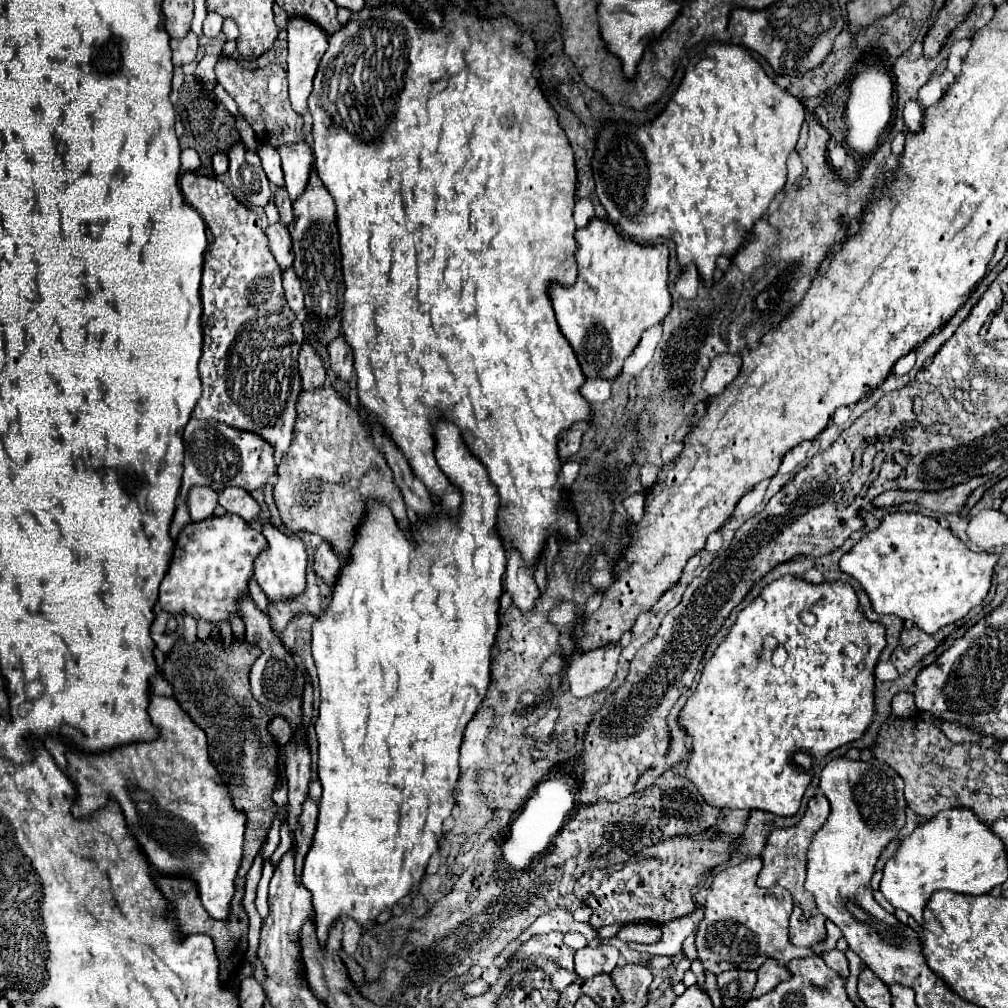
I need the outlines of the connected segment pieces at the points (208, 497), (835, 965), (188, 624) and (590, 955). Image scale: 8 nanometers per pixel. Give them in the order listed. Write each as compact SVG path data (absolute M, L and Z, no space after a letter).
M192 486L188 490L188 512L192 522L200 522L204 518L210 518L214 508L218 506L216 502L218 492L214 492L208 486Z
M830 950L826 954L822 954L822 960L826 962L826 966L830 966L834 972L838 972L842 978L848 978L848 960L844 956L844 952L840 950Z
M182 612L182 618L184 618L184 636L188 642L194 642L196 640L196 618Z
M602 944L598 948L580 948L576 952L576 974L580 978L592 978L596 974L610 974L616 968L618 950L614 946Z

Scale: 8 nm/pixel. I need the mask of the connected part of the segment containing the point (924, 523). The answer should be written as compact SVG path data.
M896 512L886 514L876 530L864 534L862 540L840 558L840 570L860 582L872 602L872 608L878 614L894 614L902 620L912 620L922 632L934 634L936 630L964 618L970 608L982 604L990 590L996 562L998 554L976 554L968 550L962 540L954 536L948 528L942 528L938 520L922 514Z

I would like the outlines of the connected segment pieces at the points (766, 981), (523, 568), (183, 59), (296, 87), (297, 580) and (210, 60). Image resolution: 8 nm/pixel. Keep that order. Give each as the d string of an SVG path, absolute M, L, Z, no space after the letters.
M769 958L758 969L758 982L756 982L750 998L760 998L768 990L772 990L778 982L784 982L784 980L789 980L790 978L791 974L786 966L781 966L776 960Z
M510 550L510 558L506 564L506 590L510 592L514 604L518 604L520 610L532 610L536 596L540 594L526 562L522 560L518 550Z
M190 30L184 38L180 40L172 40L170 42L172 46L172 62L178 66L178 64L188 64L196 58L196 50L198 50L198 36Z
M290 16L288 18L288 86L290 86L290 102L292 108L304 116L308 96L312 92L312 78L318 70L318 62L324 56L324 50L328 46L328 34L312 20L304 16Z
M262 520L262 534L266 538L266 548L256 556L254 560L254 578L268 596L268 600L288 600L296 598L300 592L304 592L306 586L306 546L300 536L296 534L286 534L278 530L274 524Z
M206 54L206 56L204 56L204 60L198 64L198 68L196 68L194 76L196 76L196 78L202 82L202 84L206 84L206 82L214 82L214 80L216 80L216 76L214 76L216 58L218 58L218 56Z

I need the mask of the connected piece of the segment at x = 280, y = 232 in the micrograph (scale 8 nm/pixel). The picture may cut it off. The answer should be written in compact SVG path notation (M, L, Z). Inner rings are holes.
M282 222L270 224L266 228L266 236L270 240L270 250L278 262L278 266L282 270L286 270L288 266L292 266L294 262L294 252L292 252L292 240L290 240L290 232Z

